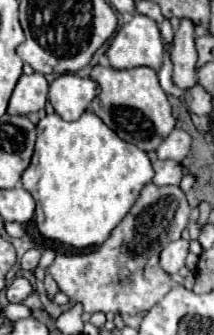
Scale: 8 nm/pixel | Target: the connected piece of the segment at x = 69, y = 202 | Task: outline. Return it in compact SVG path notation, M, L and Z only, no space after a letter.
M87 110L79 120L73 120L73 122L65 122L65 120L63 120L59 114L55 114L55 112L53 112L53 114L47 114L47 116L43 116L43 118L39 120L39 124L37 124L35 152L33 152L31 164L29 164L29 166L23 170L23 174L21 174L21 184L23 184L23 188L25 188L27 192L31 192L33 200L35 200L35 204L37 204L37 208L35 208L35 224L37 224L37 230L41 232L41 236L43 236L43 238L49 238L49 240L57 240L57 242L69 244L69 246L73 246L73 248L76 249L83 249L89 248L89 246L99 246L99 244L105 242L105 238L111 234L111 230L113 230L113 228L123 220L123 216L131 210L131 206L135 204L139 192L143 190L145 184L151 182L151 178L153 178L153 166L151 166L151 160L149 160L147 152L143 152L143 150L139 150L137 146L133 146L133 144L121 140L113 130L109 130L109 128L101 122L101 118L97 118L93 112Z

